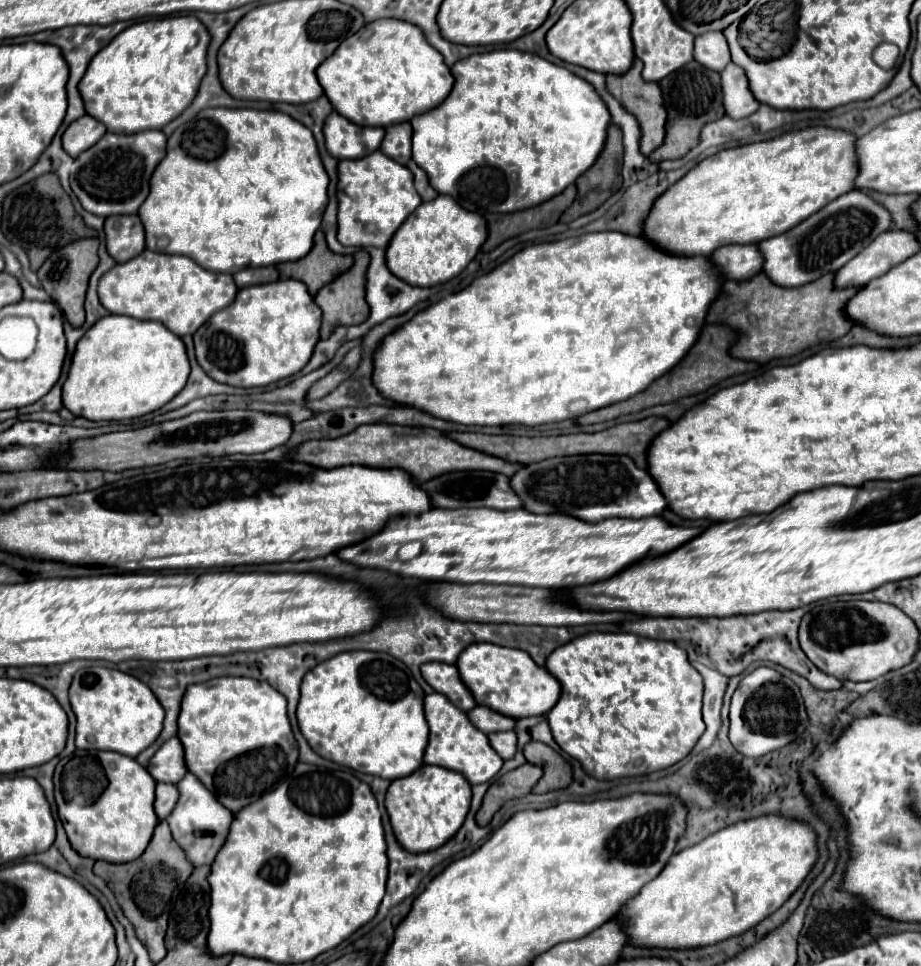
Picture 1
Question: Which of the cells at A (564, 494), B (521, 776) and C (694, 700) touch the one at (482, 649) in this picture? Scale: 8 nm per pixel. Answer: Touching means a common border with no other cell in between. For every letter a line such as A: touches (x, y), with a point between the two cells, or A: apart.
A: apart
B: apart
C: touches (559, 686)

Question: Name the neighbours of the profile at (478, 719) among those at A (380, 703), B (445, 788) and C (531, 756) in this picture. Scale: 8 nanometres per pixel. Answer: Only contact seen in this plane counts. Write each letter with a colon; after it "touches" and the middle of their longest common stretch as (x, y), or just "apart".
A: apart
B: apart
C: apart

